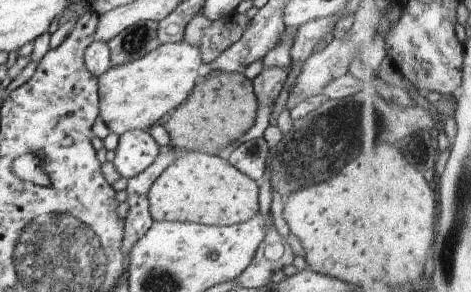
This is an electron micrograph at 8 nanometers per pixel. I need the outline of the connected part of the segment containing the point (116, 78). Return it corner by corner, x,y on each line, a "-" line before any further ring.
185,41
159,45
155,50
137,60
111,66
107,72
98,76
99,115
103,118
103,122
110,132
115,132
119,136
133,129
147,131
148,128
157,124
163,116
171,114
187,100
195,84
203,75
204,69
199,48
187,44

